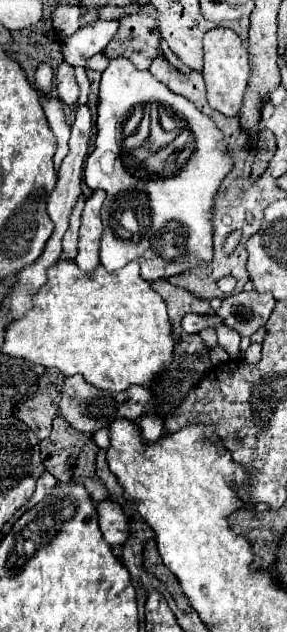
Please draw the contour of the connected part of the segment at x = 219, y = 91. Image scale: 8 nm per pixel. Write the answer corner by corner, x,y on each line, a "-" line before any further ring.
217,27
205,33
203,37
203,51
205,51
205,65
203,77
207,85
207,101
213,109
227,117
237,117
243,107
243,95
249,85
251,77
251,53
243,45
241,37
225,27

